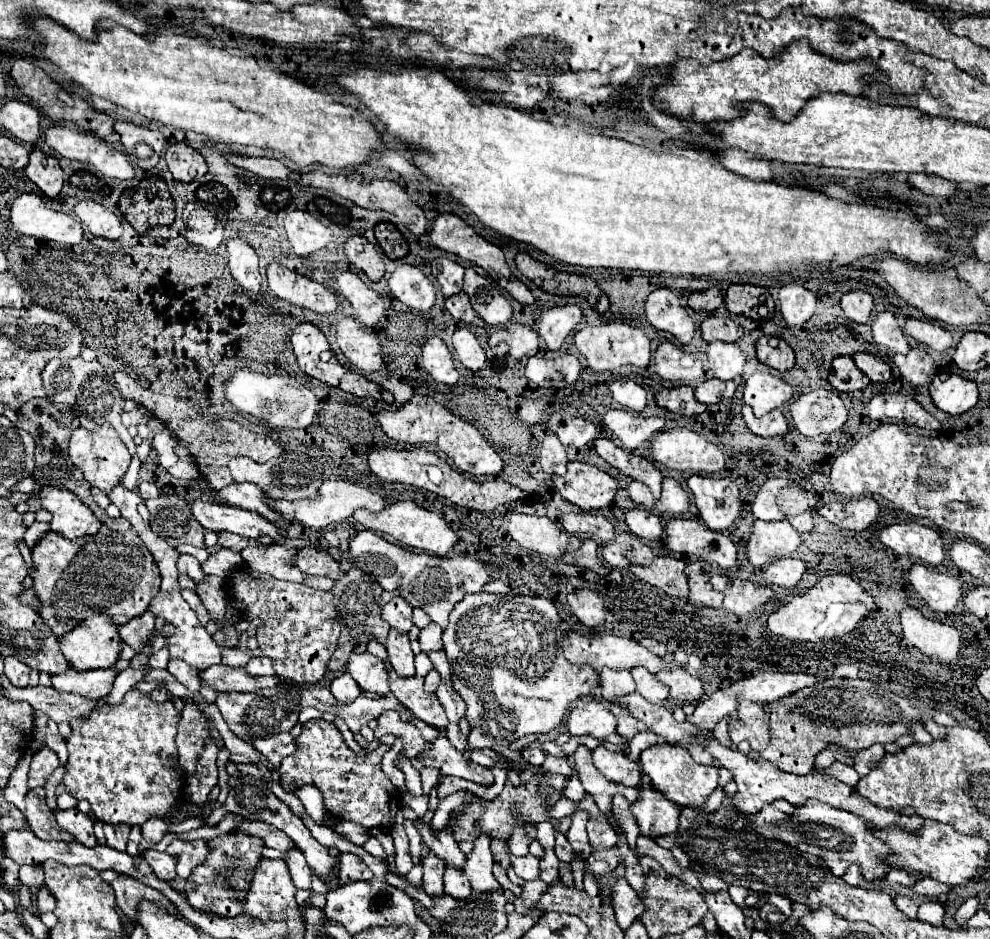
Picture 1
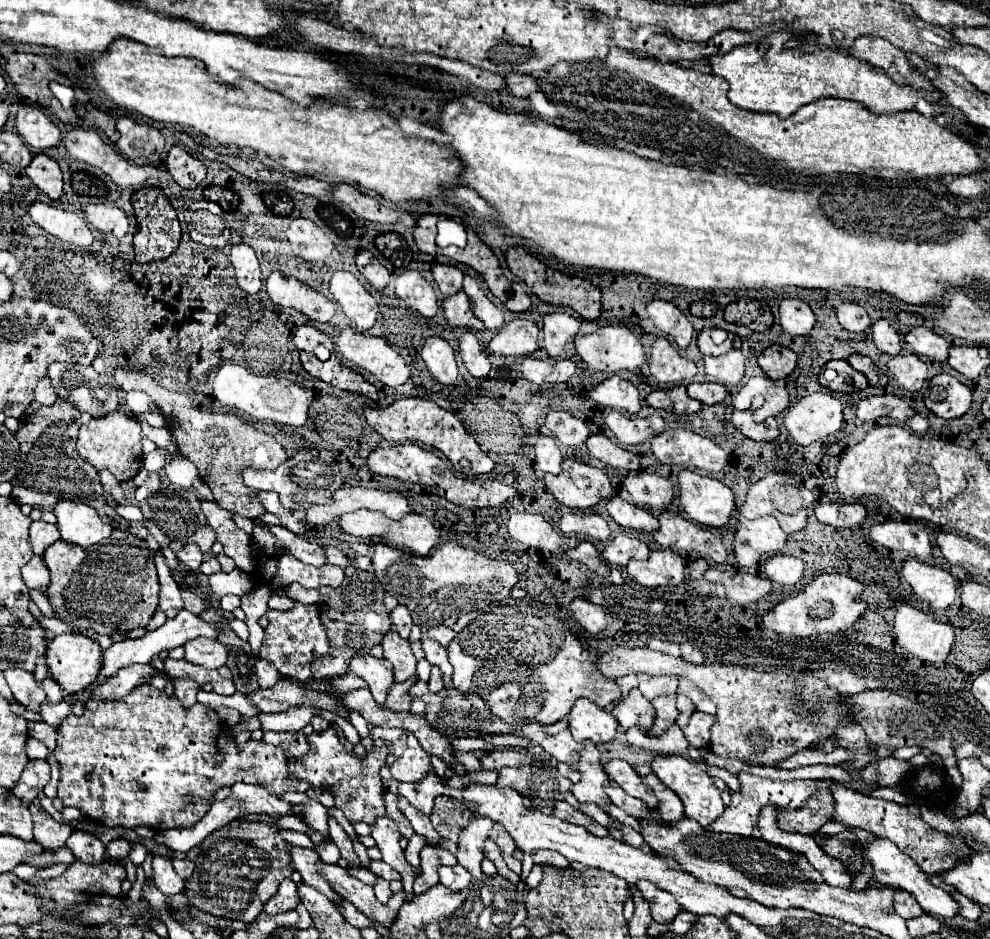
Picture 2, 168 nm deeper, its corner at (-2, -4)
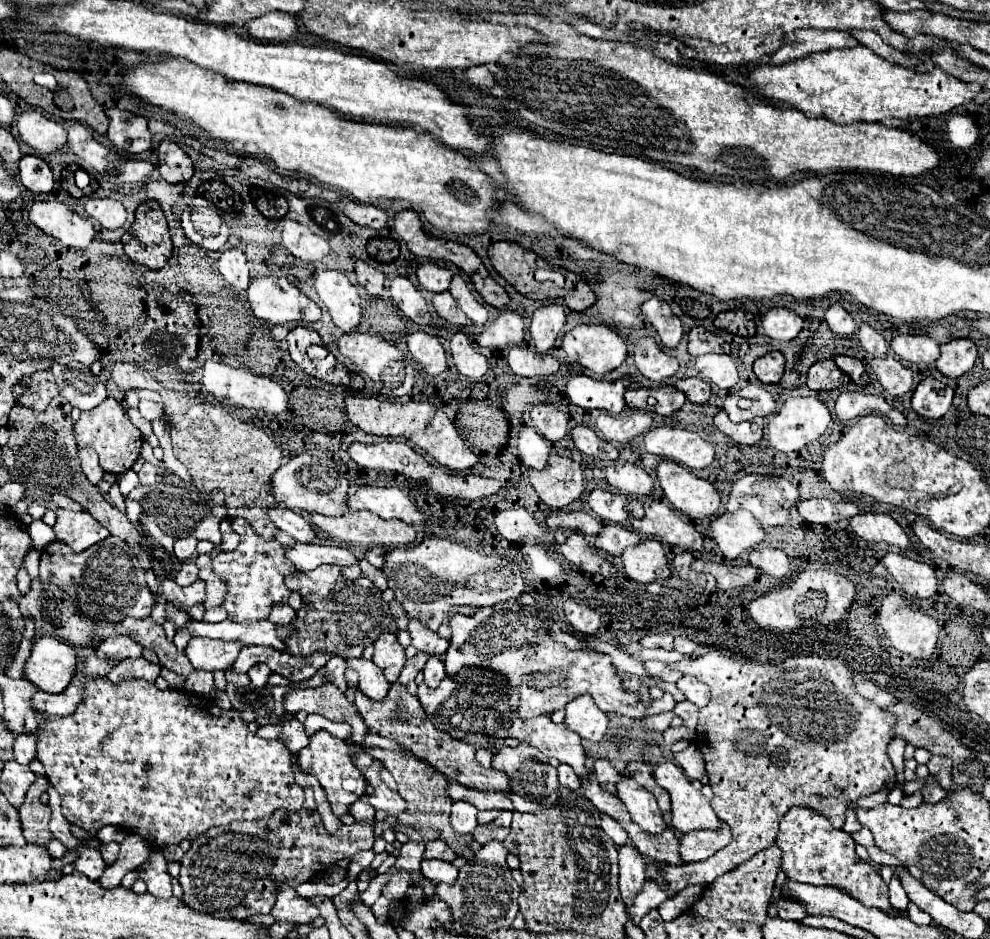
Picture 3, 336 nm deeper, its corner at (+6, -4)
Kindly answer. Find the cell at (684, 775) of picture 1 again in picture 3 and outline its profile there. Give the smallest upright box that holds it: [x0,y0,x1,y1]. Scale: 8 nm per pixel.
[654,764,720,834]

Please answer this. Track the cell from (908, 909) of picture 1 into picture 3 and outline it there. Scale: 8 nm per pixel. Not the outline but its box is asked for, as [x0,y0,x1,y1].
[888,876,910,912]

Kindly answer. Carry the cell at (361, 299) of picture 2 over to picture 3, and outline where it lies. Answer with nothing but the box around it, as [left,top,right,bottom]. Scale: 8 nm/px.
[316,270,362,332]

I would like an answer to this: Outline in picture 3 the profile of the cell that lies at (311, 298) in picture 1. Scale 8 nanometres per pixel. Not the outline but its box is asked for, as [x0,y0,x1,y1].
[248,276,322,324]

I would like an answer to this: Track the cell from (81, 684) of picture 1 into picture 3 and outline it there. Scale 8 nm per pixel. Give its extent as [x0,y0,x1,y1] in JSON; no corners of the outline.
[108,658,160,684]

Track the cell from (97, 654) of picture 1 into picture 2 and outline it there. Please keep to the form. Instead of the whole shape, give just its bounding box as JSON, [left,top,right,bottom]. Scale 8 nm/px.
[46,634,102,694]

